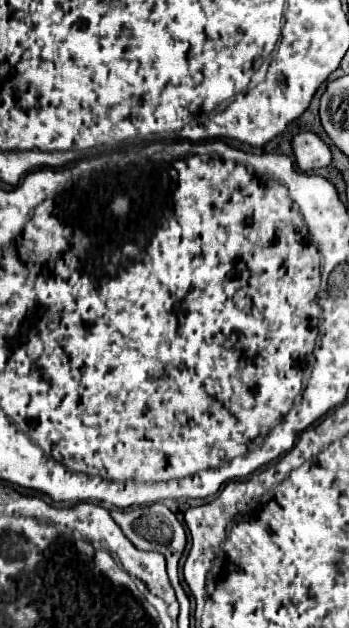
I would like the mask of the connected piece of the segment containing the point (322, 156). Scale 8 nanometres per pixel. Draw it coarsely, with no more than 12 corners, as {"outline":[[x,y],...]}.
{"outline":[[313,132],[293,136],[299,170],[331,164],[331,150]]}

